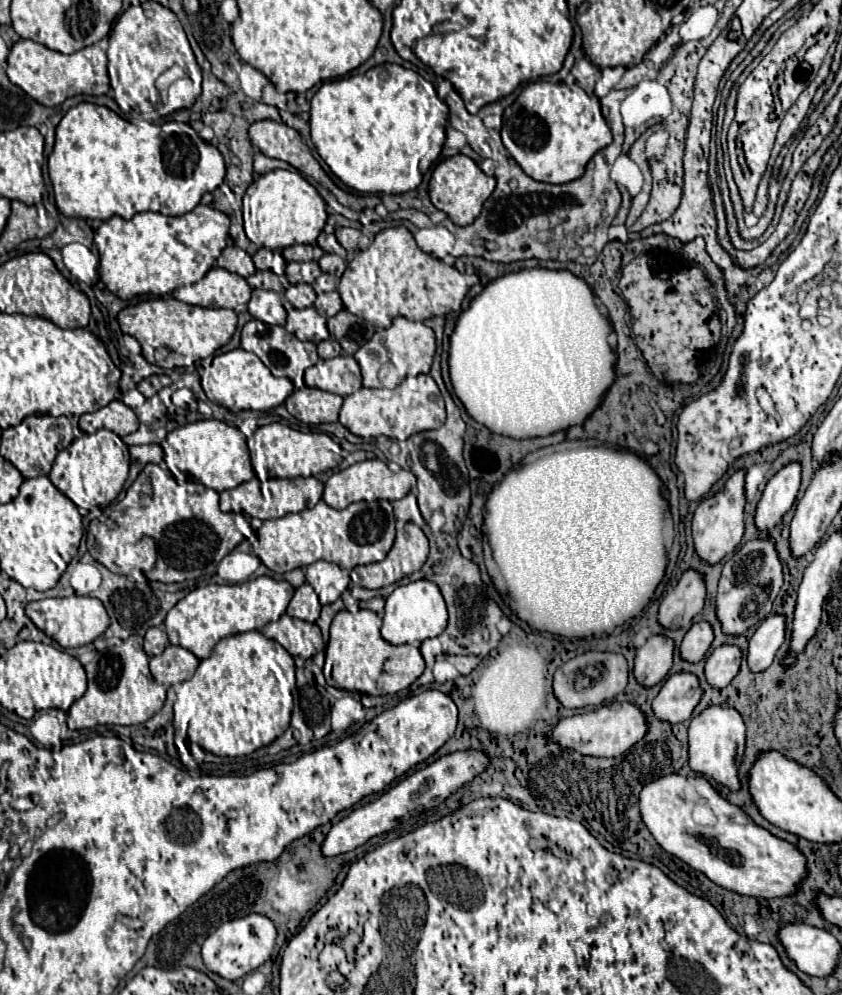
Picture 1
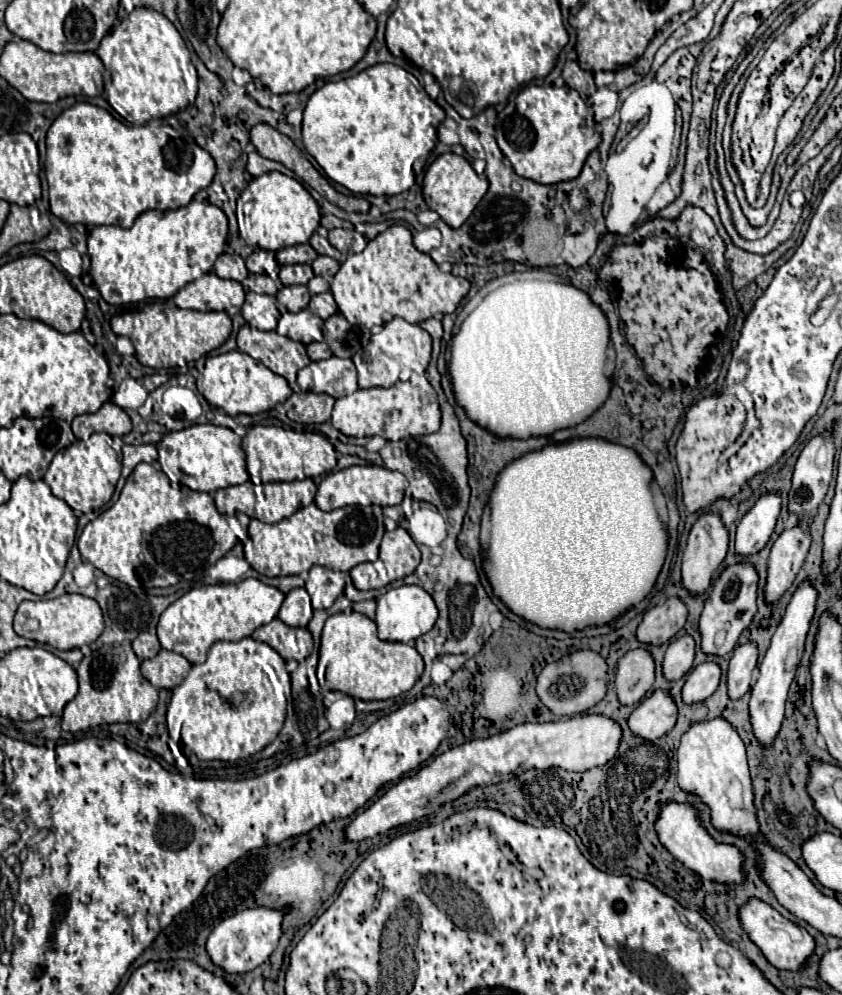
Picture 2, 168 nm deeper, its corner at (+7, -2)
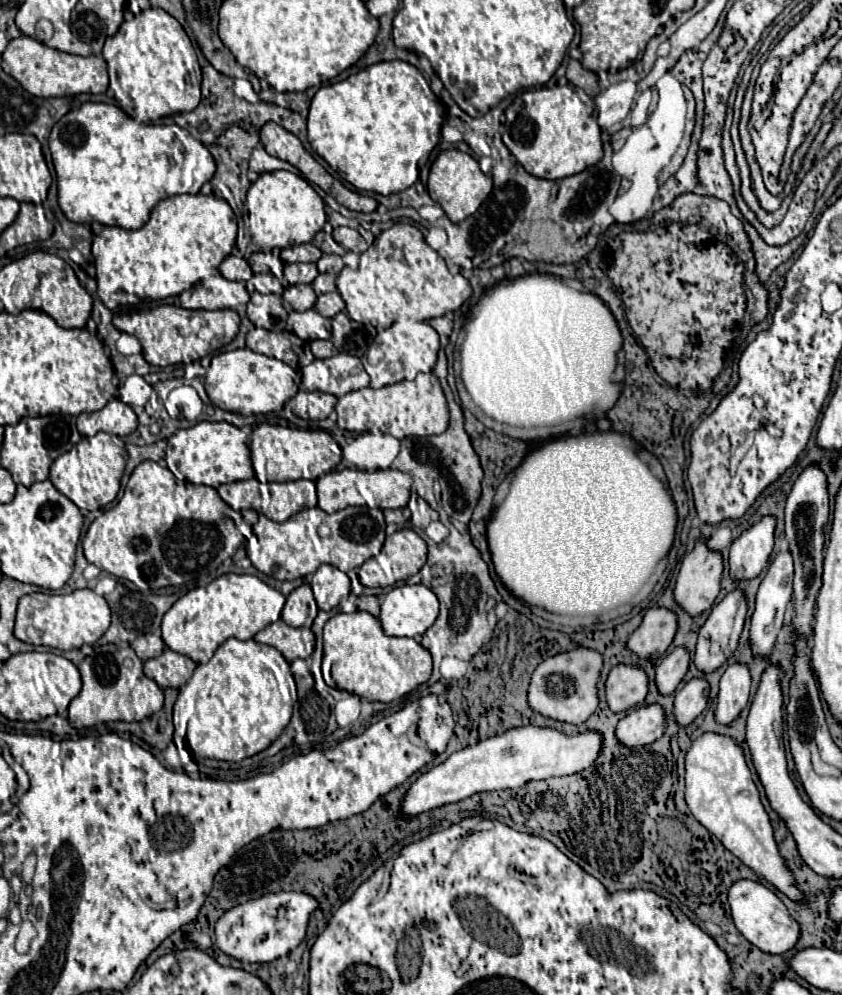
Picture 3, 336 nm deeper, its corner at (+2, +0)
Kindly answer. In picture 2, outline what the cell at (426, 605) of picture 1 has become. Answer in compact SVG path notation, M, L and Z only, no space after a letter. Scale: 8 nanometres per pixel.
M402 585L388 589L378 599L376 625L378 625L378 637L384 641L400 641L400 643L416 641L420 635L428 633L434 627L436 619L438 619L438 609L434 605L434 599L418 585Z

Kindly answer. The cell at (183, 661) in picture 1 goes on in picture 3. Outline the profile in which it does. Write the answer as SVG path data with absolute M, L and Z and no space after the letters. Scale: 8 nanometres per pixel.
M165 649L159 657L145 661L145 675L153 679L159 687L183 687L195 671L195 661L189 657Z

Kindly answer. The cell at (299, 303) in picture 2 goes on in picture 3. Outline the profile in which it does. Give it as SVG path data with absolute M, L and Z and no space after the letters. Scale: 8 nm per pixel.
M291 285L285 289L283 299L295 309L295 311L307 311L313 309L317 295L311 285Z

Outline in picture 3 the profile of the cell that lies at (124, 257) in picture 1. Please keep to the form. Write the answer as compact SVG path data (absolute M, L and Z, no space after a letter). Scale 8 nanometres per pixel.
M177 195L163 199L153 207L151 219L135 231L127 231L121 227L103 227L99 235L92 241L91 251L95 257L97 269L97 293L101 301L115 309L119 305L131 305L133 297L143 301L155 301L165 297L175 297L181 291L193 287L199 279L211 275L219 263L231 253L237 237L237 221L233 209L225 199L217 199L213 195Z

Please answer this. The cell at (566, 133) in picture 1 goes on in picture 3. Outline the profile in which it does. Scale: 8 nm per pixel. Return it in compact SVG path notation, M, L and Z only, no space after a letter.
M539 87L527 89L505 111L503 143L525 167L541 179L563 179L585 171L603 157L601 129L595 121L595 105L583 89Z

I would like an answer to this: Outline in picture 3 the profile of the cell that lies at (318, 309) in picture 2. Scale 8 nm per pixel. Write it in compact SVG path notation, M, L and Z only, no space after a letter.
M323 293L323 295L319 295L314 308L323 317L335 317L337 313L345 311L345 303L339 293Z

